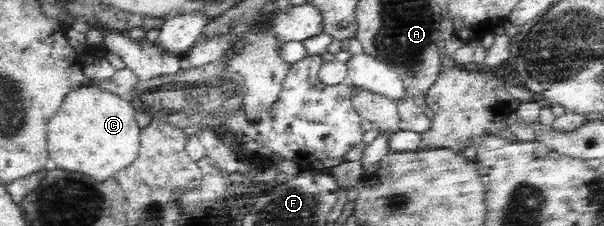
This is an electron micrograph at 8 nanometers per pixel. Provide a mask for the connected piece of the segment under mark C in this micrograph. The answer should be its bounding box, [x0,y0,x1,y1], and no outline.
[47,86,141,184]

